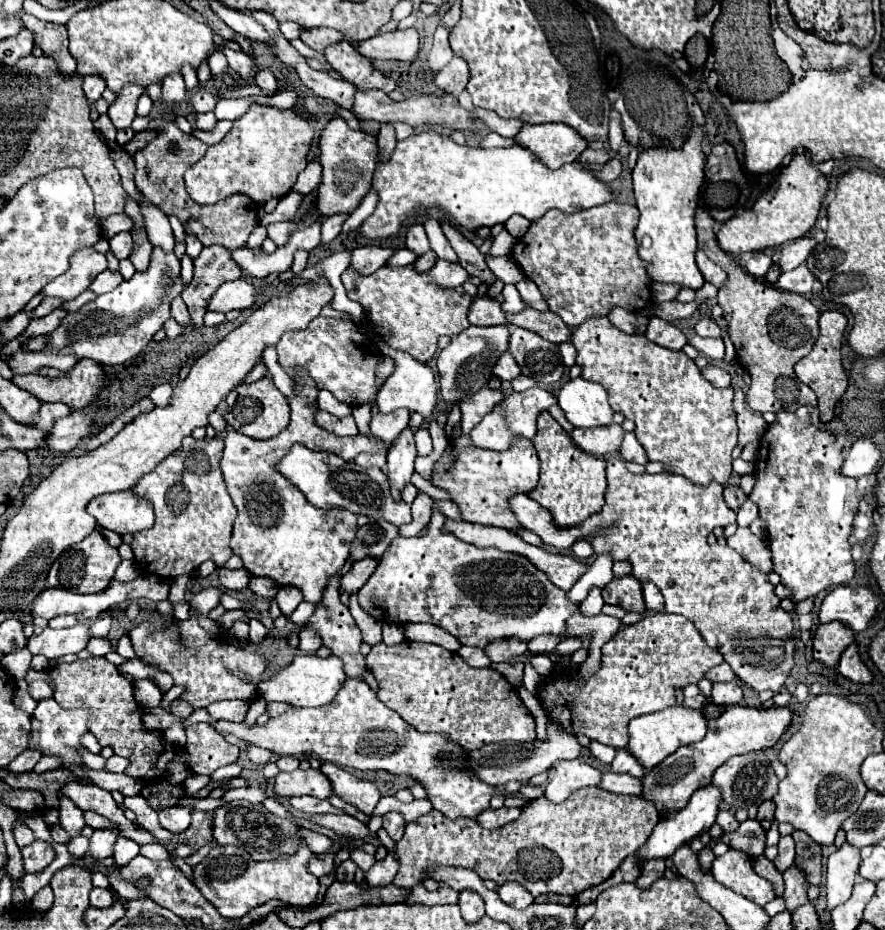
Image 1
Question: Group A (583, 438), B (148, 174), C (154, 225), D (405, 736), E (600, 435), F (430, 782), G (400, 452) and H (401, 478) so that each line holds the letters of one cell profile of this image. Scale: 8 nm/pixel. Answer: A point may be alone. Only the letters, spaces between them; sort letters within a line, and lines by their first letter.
A E
B
C
D F
G H

